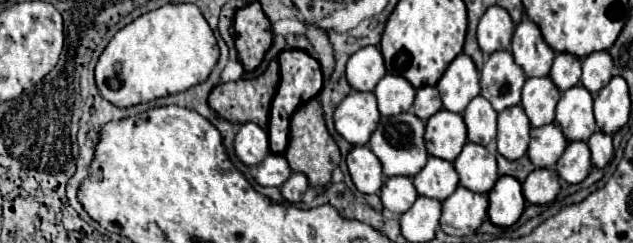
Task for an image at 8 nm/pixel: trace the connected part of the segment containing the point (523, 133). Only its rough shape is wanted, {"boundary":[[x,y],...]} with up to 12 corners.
{"boundary":[[521,106],[499,114],[497,150],[519,160],[529,144],[529,118]]}

